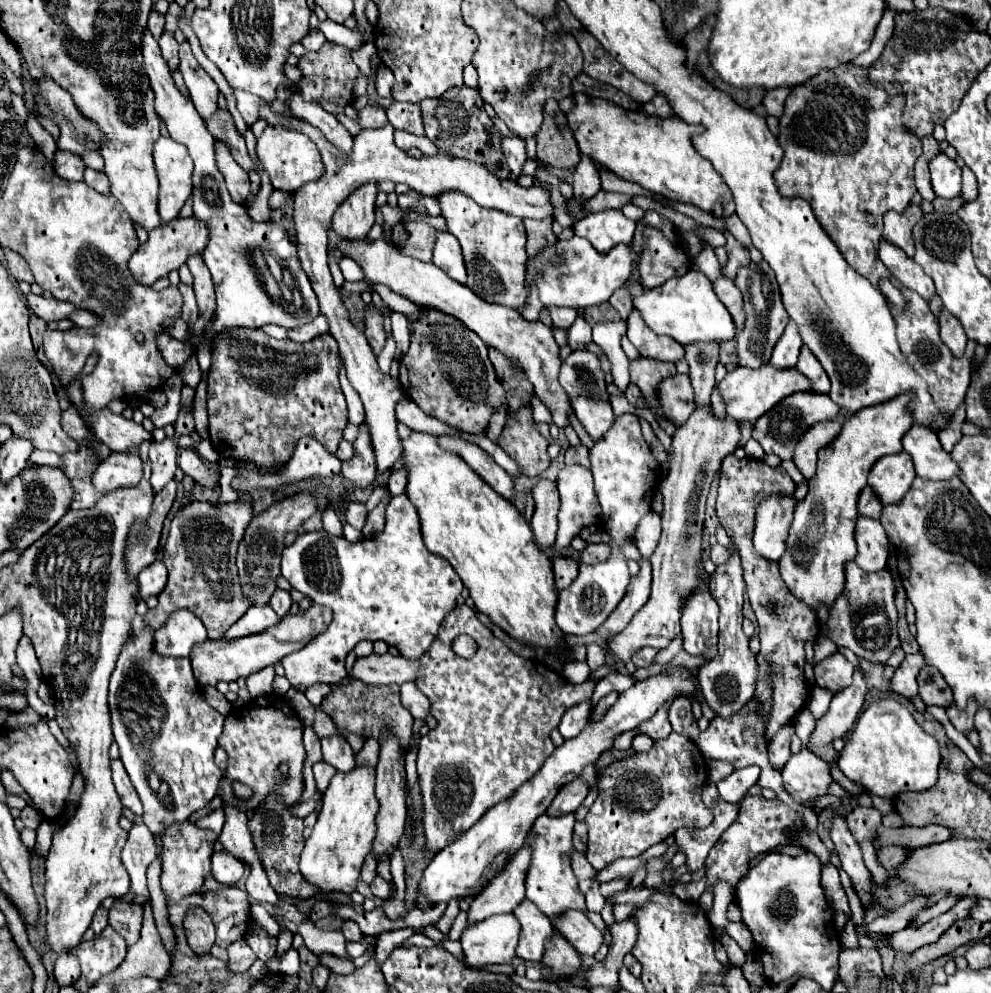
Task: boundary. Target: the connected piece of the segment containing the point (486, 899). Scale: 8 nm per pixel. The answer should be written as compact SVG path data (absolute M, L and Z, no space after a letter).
M524 845L508 867L480 893L474 897L468 909L468 925L484 921L490 915L512 913L514 907L526 897L524 881L530 865L530 849Z

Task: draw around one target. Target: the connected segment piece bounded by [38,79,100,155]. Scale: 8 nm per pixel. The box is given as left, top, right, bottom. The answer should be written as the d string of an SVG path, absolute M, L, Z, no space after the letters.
M48 79L38 83L46 105L52 105L52 109L56 109L58 113L52 119L60 125L60 139L56 141L58 151L70 151L76 155L86 153L88 149L82 145L84 135L90 135L100 145L100 131L96 129L96 125L92 125L92 121L84 121L84 117L80 117L80 111L76 109L70 93Z

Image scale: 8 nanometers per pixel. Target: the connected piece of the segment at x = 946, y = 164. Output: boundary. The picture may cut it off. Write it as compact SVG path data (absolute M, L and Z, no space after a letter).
M938 153L930 161L930 175L932 175L934 193L938 197L952 199L960 195L960 181L962 181L960 167L956 165L956 161L948 159L944 153Z

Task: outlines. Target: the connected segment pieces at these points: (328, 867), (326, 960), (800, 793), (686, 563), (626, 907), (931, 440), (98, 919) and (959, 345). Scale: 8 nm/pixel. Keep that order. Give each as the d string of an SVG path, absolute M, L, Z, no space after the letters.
M356 767L352 773L336 773L322 795L322 811L318 813L318 821L312 829L312 835L306 839L306 845L300 855L300 873L302 877L320 889L320 895L328 895L332 891L340 891L350 895L356 889L356 883L360 879L360 867L366 859L366 855L372 851L372 841L376 835L376 809L378 801L374 797L374 769L370 767Z
M320 955L320 961L322 961L322 965L326 965L330 971L342 973L342 975L354 973L354 969L356 969L350 959L338 959L338 957L334 957L334 955Z
M806 747L788 759L782 769L782 779L786 783L786 793L790 793L794 801L810 807L814 807L818 797L828 793L832 783L830 765Z
M698 407L684 425L676 429L670 445L670 469L660 481L658 489L664 497L662 511L662 537L656 551L650 557L652 563L652 593L648 603L636 613L624 633L618 633L610 641L610 649L624 663L632 653L642 647L666 649L668 643L680 635L680 609L682 599L696 587L706 587L710 575L702 567L702 523L704 503L712 479L716 477L720 463L726 455L734 453L740 443L740 423L732 417L718 419L712 407Z
M625 903L625 904L616 904L613 906L613 914L615 922L618 923L627 919L633 909L636 907L635 903Z
M912 423L910 431L902 437L902 447L912 457L920 477L940 481L952 479L958 473L958 465L942 449L936 433L924 425Z
M98 907L96 909L96 913L94 913L94 919L92 919L92 929L94 929L94 933L98 935L104 927L108 925L108 909L104 909L104 907Z
M944 307L940 309L938 321L940 321L940 339L948 345L948 349L950 349L956 357L964 355L964 347L966 347L968 337L966 337L966 333L964 333L960 321L958 321L952 313L948 313L948 309L944 309Z

